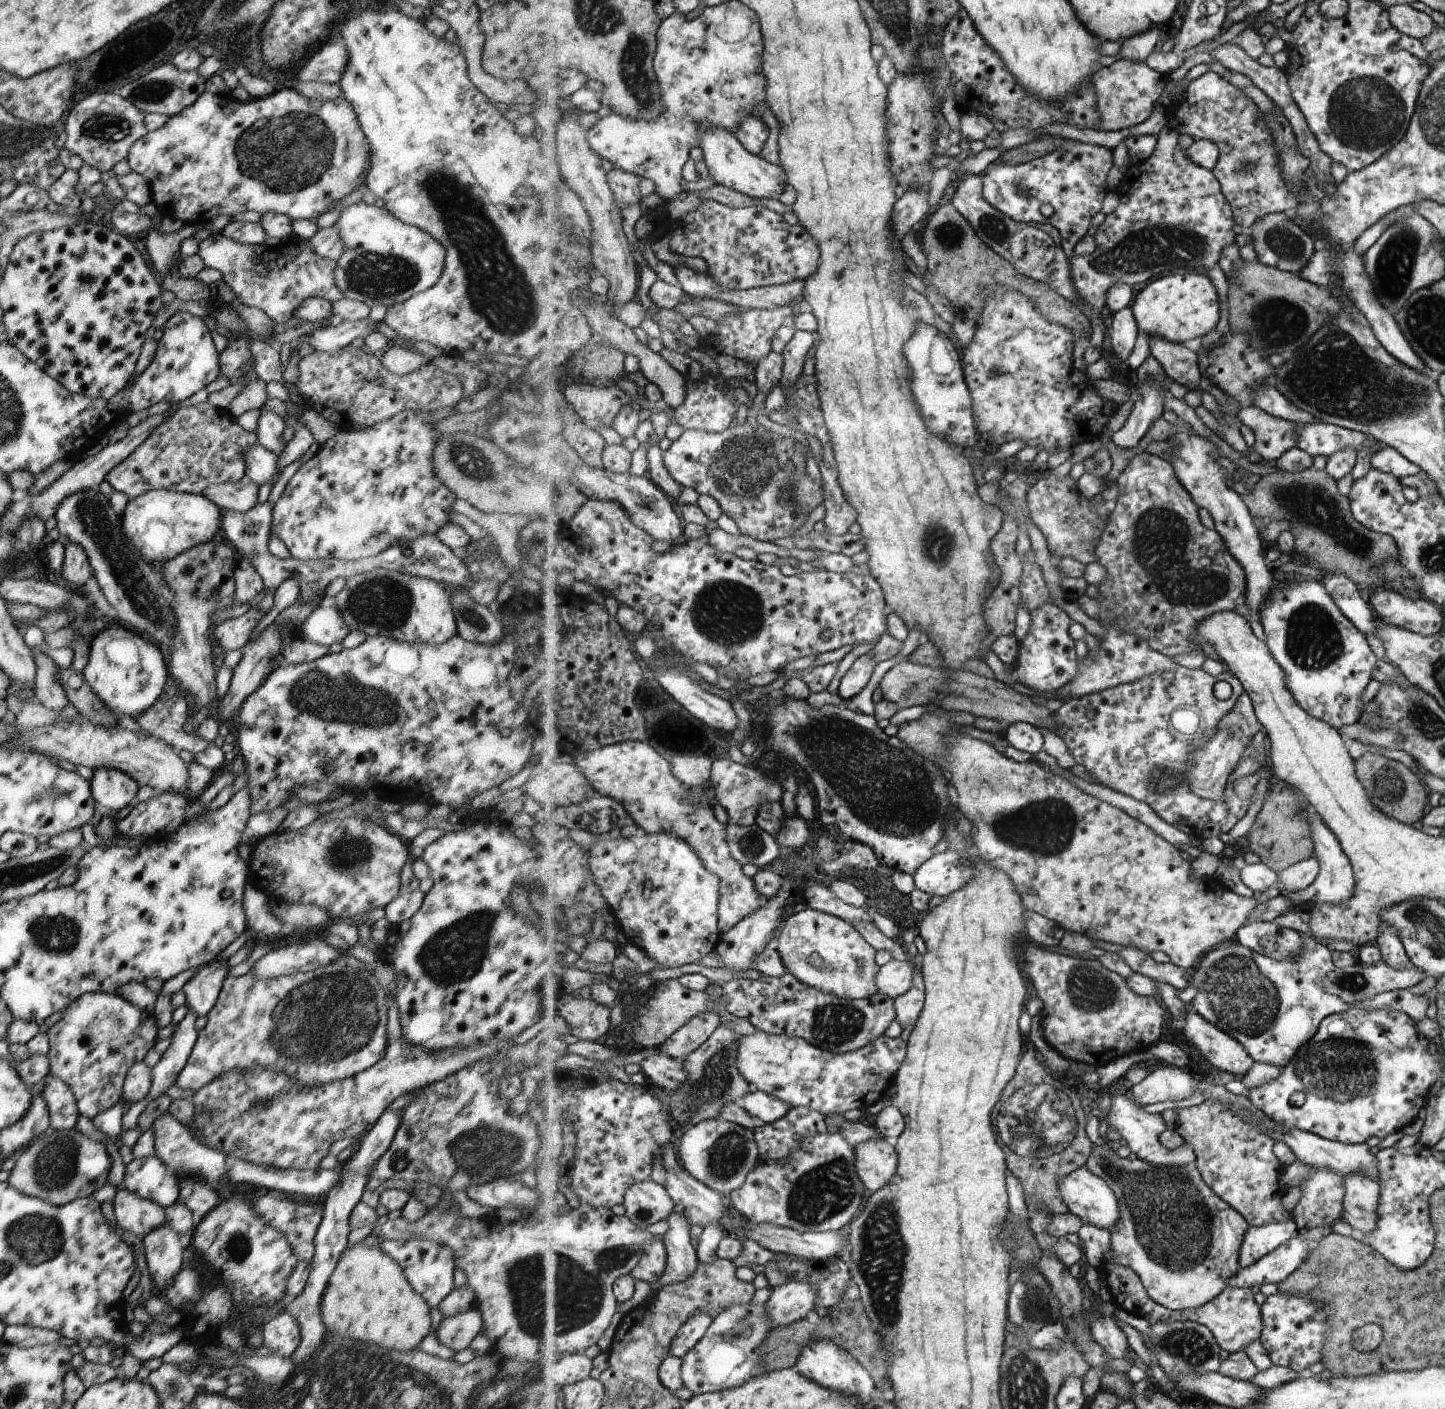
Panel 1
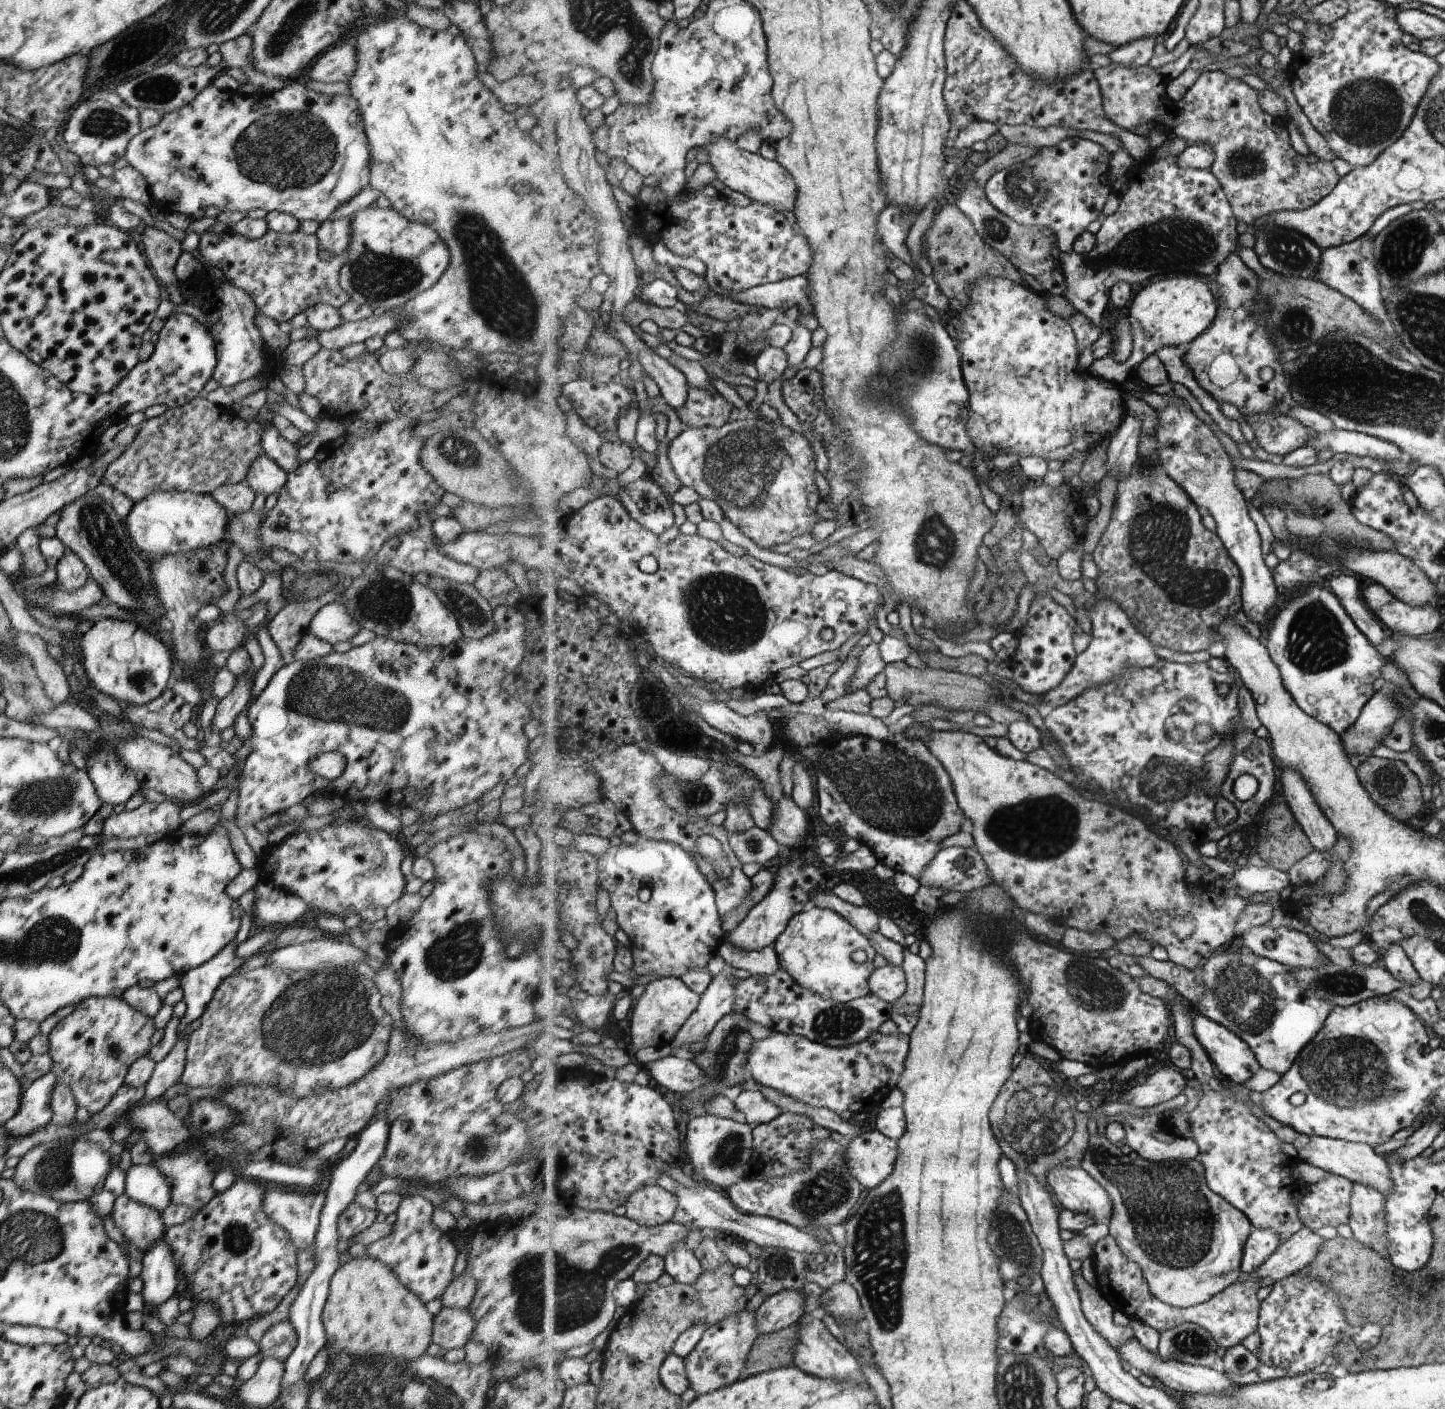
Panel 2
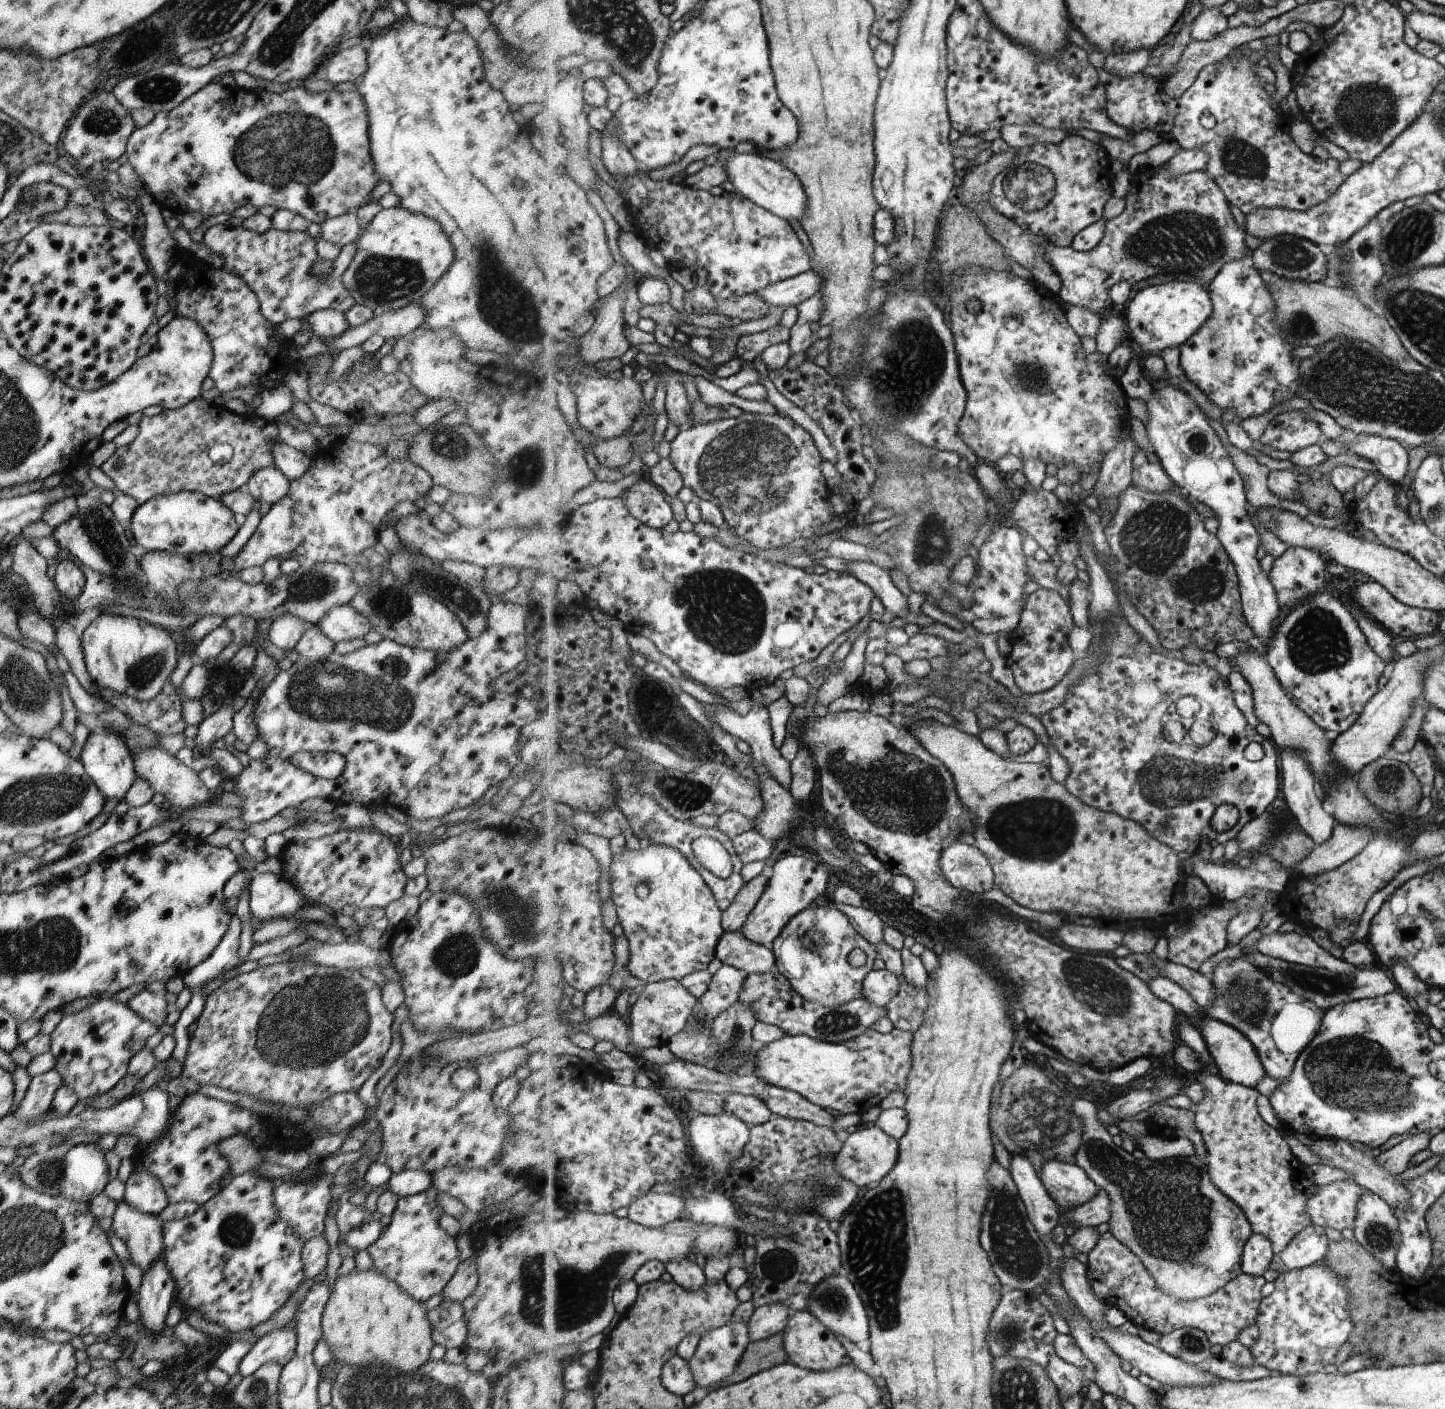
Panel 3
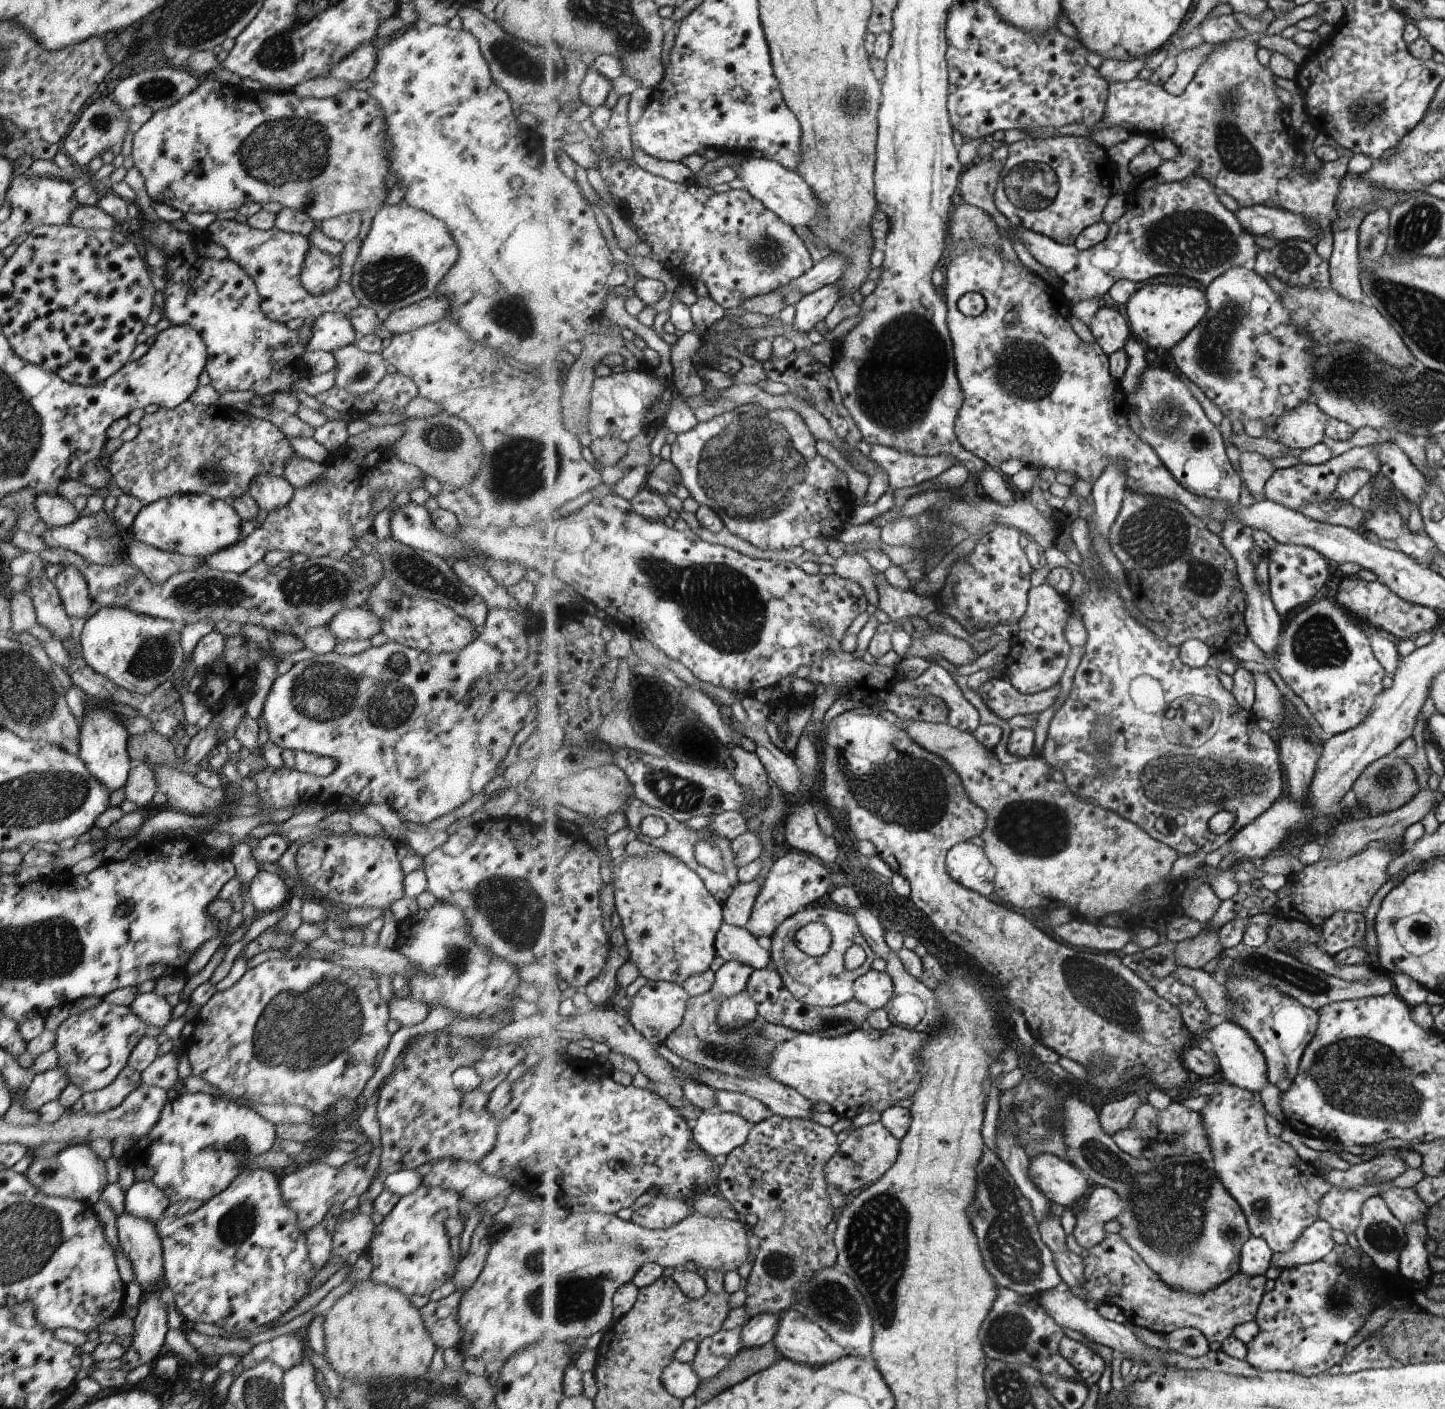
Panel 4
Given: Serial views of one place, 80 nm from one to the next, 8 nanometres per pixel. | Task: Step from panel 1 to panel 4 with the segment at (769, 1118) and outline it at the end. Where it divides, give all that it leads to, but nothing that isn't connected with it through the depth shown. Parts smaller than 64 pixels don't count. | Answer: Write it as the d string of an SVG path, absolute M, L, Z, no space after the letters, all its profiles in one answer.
M716 1090L714 1102L713 1111L740 1114L754 1125L773 1115L772 1110L767 1108L761 1100L741 1091Z

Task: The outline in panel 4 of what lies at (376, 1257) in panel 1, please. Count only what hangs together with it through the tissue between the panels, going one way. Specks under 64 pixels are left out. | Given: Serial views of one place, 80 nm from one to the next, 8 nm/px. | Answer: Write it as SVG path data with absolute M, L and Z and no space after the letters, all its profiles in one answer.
M371 1280L353 1284L326 1312L323 1322L324 1359L329 1368L341 1376L344 1382L370 1384L377 1379L406 1382L414 1381L428 1370L431 1356L436 1347L423 1326L418 1310L408 1302L407 1297L397 1289Z

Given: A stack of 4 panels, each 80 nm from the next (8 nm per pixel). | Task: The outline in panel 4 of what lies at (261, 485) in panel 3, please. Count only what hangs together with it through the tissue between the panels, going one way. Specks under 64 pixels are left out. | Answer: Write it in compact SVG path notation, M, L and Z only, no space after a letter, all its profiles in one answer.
M269 475L256 476L249 485L247 492L257 503L258 510L267 514L288 506L294 496L294 488L284 477L272 477Z

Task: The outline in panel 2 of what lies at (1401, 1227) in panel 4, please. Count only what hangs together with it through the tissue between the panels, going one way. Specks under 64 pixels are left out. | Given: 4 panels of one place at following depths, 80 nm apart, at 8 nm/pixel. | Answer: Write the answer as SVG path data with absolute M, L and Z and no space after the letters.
M1354 1183L1352 1218L1349 1218L1353 1237L1389 1259L1386 1196L1373 1186Z

